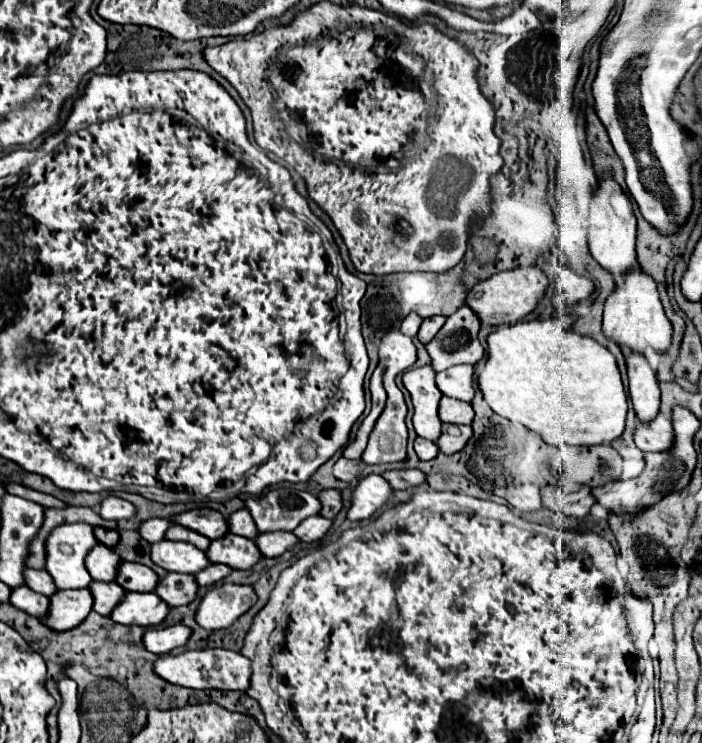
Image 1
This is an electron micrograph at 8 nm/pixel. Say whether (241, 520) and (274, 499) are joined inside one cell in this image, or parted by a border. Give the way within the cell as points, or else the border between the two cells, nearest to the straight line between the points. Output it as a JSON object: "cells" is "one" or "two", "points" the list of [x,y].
{"cells":"two","points":[[244,507],[249,511],[249,514],[251,514],[251,518],[253,518],[253,522],[255,522],[255,524],[257,525],[257,530],[260,533]]}

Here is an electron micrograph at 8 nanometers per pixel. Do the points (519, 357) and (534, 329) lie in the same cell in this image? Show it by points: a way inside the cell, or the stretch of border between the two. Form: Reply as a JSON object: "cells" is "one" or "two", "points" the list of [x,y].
{"cells":"one","points":[[528,345]]}

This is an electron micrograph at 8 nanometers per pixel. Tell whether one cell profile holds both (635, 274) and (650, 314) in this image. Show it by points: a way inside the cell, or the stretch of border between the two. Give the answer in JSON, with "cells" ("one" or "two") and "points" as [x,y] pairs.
{"cells":"one","points":[[641,297]]}

